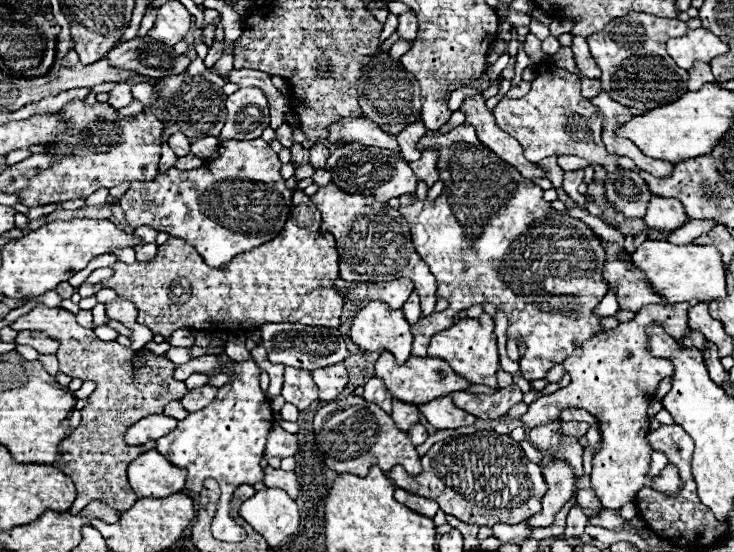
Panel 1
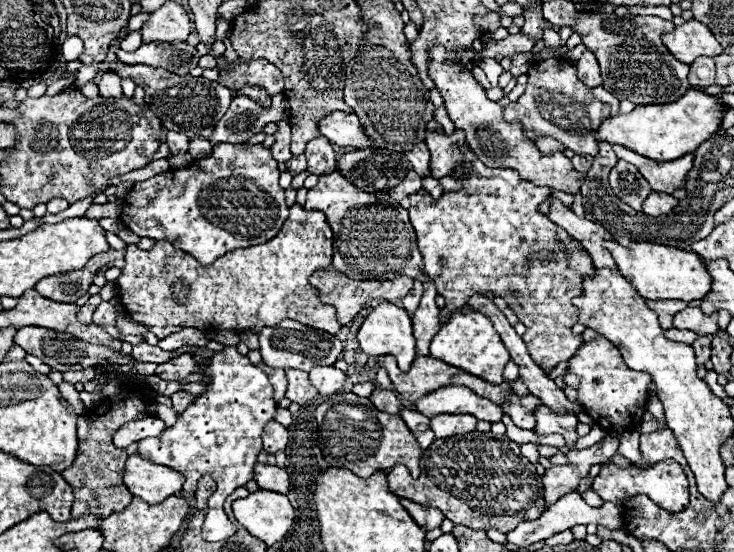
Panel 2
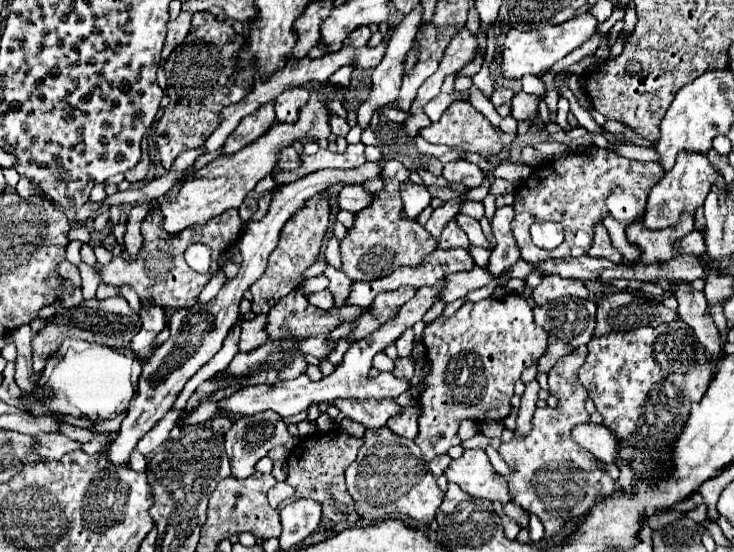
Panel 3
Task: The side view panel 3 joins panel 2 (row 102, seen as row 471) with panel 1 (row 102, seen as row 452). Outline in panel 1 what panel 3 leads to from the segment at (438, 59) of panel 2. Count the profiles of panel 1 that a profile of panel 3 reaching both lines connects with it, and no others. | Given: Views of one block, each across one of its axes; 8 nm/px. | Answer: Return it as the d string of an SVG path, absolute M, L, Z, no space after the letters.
M482 94L468 96L462 104L462 112L466 116L464 124L470 124L476 128L476 134L484 146L488 146L494 154L498 154L504 162L514 166L524 178L546 178L546 170L538 164L530 164L524 154L518 140L514 140L510 134L502 132L496 126L496 120L492 112L486 108L486 98Z

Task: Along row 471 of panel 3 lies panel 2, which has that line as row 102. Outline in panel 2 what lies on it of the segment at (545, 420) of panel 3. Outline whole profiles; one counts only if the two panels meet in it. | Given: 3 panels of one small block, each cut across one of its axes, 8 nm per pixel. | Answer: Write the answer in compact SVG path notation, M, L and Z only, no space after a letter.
M562 58L534 62L528 70L526 92L516 102L510 102L504 108L506 122L522 122L526 140L536 142L536 138L552 136L564 148L582 156L598 154L598 140L594 138L594 134L608 114L610 104L592 98L590 88L576 78L576 68Z

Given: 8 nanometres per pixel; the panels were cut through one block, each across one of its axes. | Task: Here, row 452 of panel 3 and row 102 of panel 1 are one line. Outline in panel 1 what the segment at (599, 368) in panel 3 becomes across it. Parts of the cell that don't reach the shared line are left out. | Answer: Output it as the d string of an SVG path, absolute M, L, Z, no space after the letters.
M630 12L618 20L610 20L602 32L586 38L590 52L602 70L602 90L608 92L612 100L638 110L654 110L678 100L688 92L688 72L678 68L668 56L666 40L684 36L686 32L686 22L658 18L646 12Z

